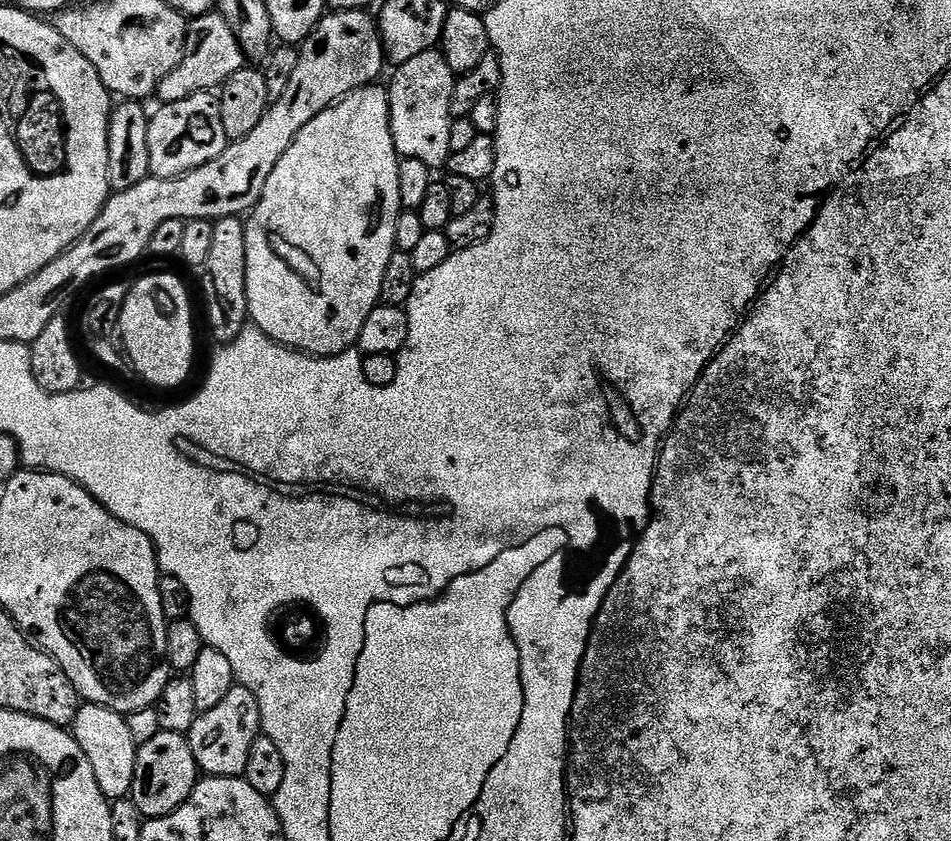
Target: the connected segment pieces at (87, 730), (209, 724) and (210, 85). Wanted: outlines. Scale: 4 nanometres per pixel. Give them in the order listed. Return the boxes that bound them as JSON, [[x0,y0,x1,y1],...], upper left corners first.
[[70,702,138,802],[186,686,261,777],[159,10,245,104]]

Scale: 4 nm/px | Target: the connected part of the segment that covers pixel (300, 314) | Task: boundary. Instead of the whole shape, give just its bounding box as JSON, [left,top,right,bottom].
[246,86,402,356]

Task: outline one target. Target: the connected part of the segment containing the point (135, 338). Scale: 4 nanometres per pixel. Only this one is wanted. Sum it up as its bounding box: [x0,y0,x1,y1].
[120,272,196,388]

